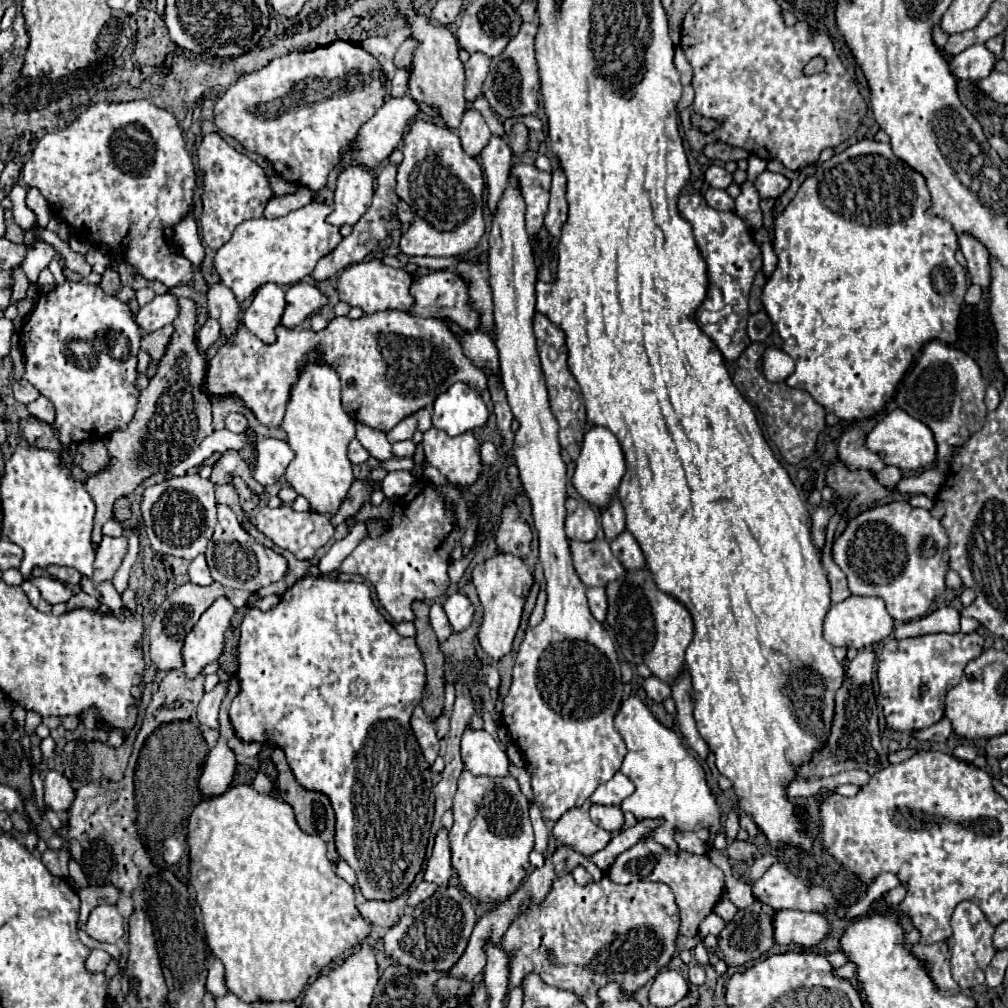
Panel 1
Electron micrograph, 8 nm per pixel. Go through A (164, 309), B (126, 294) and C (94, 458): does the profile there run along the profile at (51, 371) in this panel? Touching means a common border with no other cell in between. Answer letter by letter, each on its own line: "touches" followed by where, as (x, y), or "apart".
A: touches (137, 325)
B: touches (124, 302)
C: touches (87, 440)

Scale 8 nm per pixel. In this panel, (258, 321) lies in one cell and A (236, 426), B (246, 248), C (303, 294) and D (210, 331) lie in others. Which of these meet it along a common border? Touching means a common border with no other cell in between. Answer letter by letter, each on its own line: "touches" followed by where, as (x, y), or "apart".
A: apart
B: touches (268, 282)
C: touches (284, 307)
D: apart

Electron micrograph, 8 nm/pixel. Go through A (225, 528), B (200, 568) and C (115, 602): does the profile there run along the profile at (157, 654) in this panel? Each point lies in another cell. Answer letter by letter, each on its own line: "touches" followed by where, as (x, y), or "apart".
A: touches (233, 588)
B: touches (200, 584)
C: apart

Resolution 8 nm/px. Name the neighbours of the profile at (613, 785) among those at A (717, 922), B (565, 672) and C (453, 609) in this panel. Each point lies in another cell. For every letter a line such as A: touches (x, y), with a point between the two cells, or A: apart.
A: apart
B: touches (600, 784)
C: apart

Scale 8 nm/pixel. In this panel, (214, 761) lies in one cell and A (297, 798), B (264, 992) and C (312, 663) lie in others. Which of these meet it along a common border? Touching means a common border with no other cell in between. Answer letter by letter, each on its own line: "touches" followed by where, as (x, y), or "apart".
A: apart
B: touches (218, 795)
C: touches (230, 706)

